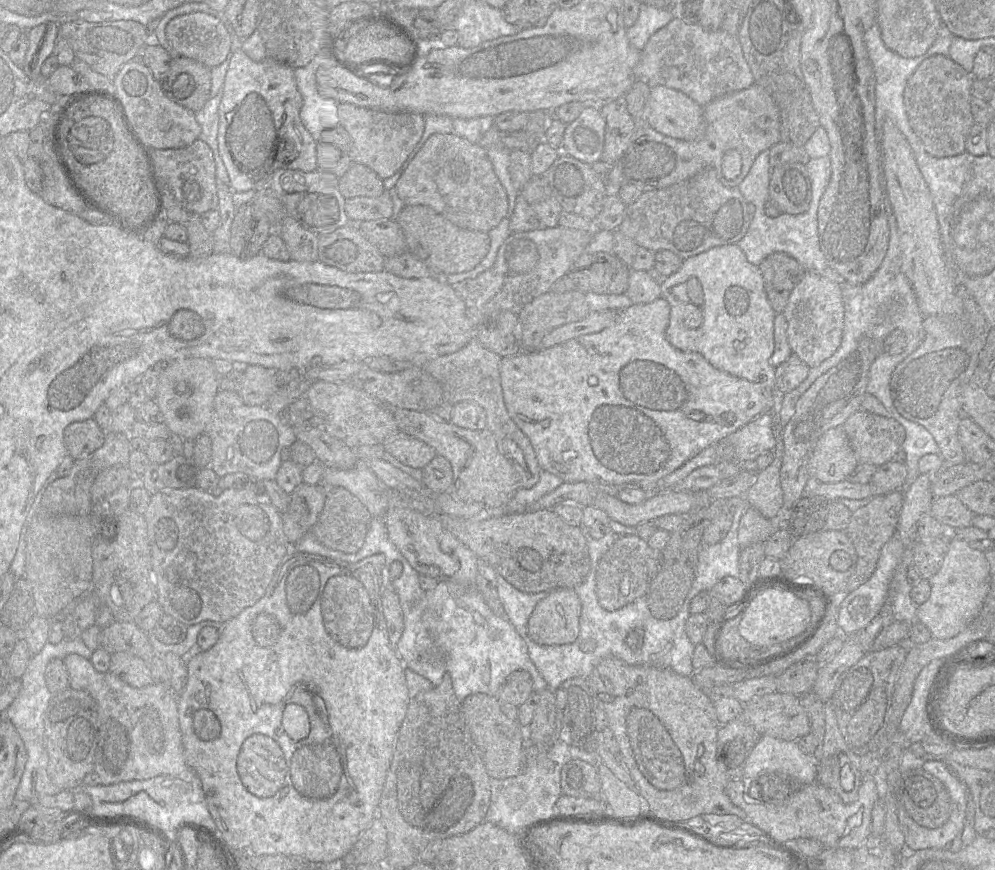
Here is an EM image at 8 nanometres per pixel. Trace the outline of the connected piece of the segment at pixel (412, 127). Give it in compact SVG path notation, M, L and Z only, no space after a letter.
M339 104L338 115L340 125L352 138L352 147L348 152L352 163L369 167L382 180L400 170L425 131L425 115L413 112L382 112L352 104Z

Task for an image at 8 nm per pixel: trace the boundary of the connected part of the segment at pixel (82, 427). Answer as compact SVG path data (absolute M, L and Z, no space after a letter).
M89 418L70 424L65 429L64 441L68 454L78 460L102 447L106 436L107 433L100 428L95 418Z

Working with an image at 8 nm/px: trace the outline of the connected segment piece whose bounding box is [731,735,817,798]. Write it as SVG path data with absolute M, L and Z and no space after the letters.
M761 735L760 739L758 740L755 747L752 749L751 753L749 754L743 775L741 778L731 778L731 779L742 779L744 782L744 795L746 798L746 794L749 792L749 783L750 781L760 774L761 772L777 772L786 774L789 778L793 779L800 785L809 785L817 780L817 764L815 759L806 753L804 753L800 747L798 746L796 741L786 741L783 739L775 738L768 735Z

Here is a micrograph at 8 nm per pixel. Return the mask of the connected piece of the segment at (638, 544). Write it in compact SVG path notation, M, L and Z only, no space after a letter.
M619 535L597 565L596 593L602 607L614 611L643 596L659 572L661 562L661 552L652 549L646 540L638 535Z

